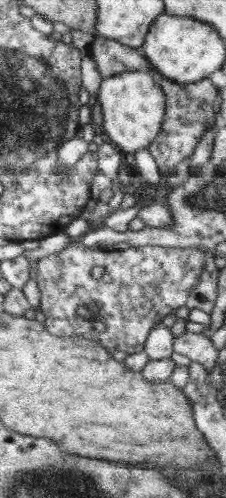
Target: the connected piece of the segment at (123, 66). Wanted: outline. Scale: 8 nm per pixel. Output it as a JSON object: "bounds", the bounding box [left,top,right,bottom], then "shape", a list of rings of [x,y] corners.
{"bounds":[86,37,156,79],"shape":[[[95,37],[86,51],[96,62],[96,67],[102,79],[137,69],[156,72],[153,69],[153,64],[149,62],[149,59],[140,49],[123,45],[114,39]]]}

